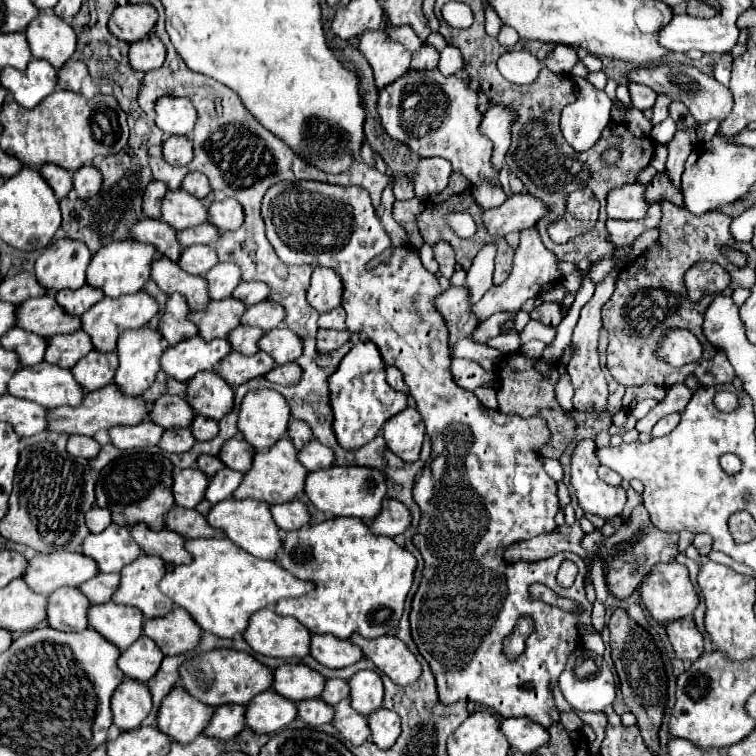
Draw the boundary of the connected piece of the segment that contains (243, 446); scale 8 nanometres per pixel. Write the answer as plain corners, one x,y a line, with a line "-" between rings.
229,439
223,445
223,451
219,453
219,459
229,469
239,471
239,473
245,473
251,467
253,453
255,453
253,447
249,443
245,443
243,439

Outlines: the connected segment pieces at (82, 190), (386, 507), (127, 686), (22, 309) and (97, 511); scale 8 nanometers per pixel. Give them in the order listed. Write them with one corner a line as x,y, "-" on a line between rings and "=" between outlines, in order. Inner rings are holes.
85,165
73,173
73,189
79,199
89,199
101,189
101,173
93,165
=
387,497
383,501
379,515
369,523
369,531
375,535
395,537
403,533
409,527
409,523
411,523
411,513
407,511
407,507
401,501
=
135,679
123,681
111,697
113,725
117,725
121,731
137,729
149,715
151,705
151,693
145,683
137,683
=
51,295
27,299
15,311
15,325
37,333
39,337
53,337
57,333
71,333
81,327
79,317
65,313
=
93,507
91,511
87,511
85,515
85,525
91,533
101,533
111,525
111,513
107,509
101,507

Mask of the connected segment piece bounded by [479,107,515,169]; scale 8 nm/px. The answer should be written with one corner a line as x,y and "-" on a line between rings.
491,107
483,113
479,131
491,139
493,143
493,154
491,161
495,169
501,169
505,165
505,153
509,149
509,133
513,123
513,113
507,107

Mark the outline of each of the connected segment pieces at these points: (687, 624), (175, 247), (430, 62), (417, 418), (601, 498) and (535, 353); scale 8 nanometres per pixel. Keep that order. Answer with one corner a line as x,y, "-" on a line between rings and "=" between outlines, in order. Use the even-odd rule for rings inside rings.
687,617
687,619
667,623
665,629
667,629
667,637
677,659
693,663
703,653
703,637
697,631
693,619
=
141,219
139,223
135,223
135,227
131,227
129,239
145,243
145,245
153,245
159,253
167,255
175,263
181,255
181,247
175,239
175,229
161,219
159,221
157,219
=
423,45
419,51
413,53
413,59
411,59
411,71
429,71
429,69
435,69
439,63
439,53
429,47
429,45
=
407,407
399,415
391,417
383,425
383,439
399,459
413,463
419,459
419,451
423,445
425,423
415,407
=
593,439
577,443
571,457
571,487
585,513
595,513
601,519
615,519
625,505
625,489
611,487
597,477
599,459
=
527,341
523,347
521,347
521,353
529,359
539,359
541,353
545,349
545,343
543,341

